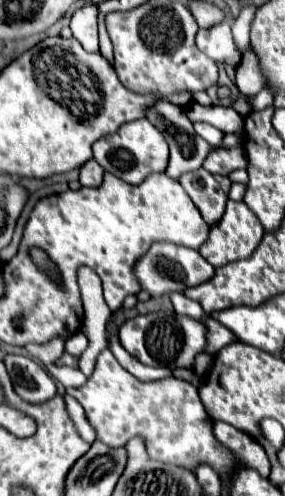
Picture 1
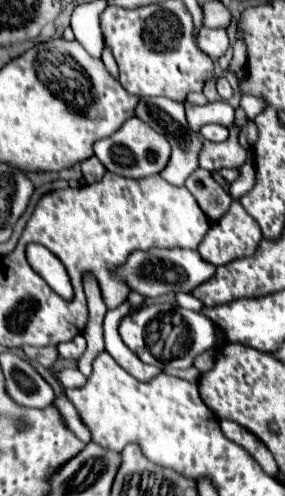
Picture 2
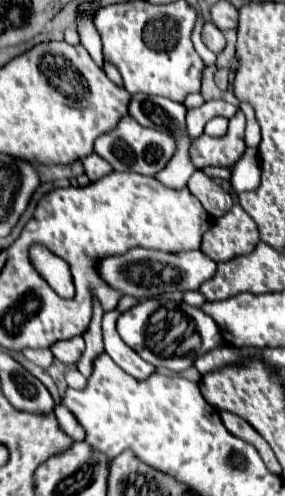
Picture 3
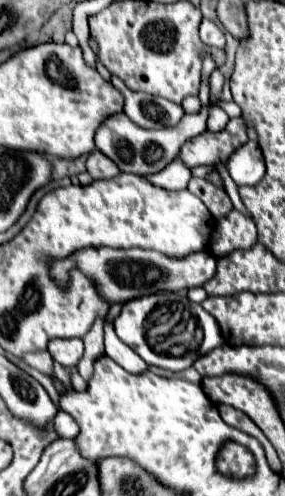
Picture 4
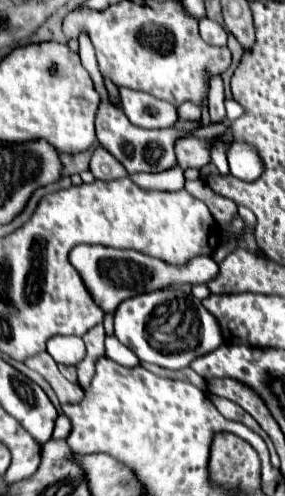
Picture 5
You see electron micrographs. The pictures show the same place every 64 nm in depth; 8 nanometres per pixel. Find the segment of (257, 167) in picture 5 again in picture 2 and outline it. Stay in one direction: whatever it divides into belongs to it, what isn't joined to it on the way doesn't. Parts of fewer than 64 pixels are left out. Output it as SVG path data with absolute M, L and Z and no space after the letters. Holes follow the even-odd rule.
M249 155L249 159L243 166L240 167L240 178L236 182L230 184L230 196L234 200L238 200L240 196L244 196L256 182L256 172L252 156Z

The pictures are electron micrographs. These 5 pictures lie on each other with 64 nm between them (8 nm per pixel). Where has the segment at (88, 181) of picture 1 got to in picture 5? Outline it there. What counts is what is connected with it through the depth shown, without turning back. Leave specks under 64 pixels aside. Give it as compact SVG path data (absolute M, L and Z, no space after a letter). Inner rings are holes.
M100 146L92 154L90 172L98 180L116 180L116 178L126 176L126 170L122 168L122 164L116 158L112 158L112 154L108 154L108 150L104 150Z

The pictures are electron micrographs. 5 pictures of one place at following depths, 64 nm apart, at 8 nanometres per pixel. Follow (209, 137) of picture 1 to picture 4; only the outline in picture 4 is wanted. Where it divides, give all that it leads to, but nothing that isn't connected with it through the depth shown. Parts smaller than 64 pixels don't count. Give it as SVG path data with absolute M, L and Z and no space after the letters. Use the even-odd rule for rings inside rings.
M214 106L212 110L210 110L210 118L208 118L208 130L210 132L220 132L220 130L224 130L226 128L226 124L228 124L228 114L224 112L224 110L220 110L218 106Z

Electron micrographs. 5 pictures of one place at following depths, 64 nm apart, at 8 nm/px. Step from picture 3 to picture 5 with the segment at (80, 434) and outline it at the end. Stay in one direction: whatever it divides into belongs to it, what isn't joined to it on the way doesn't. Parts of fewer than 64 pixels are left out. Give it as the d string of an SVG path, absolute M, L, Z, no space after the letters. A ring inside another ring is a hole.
M60 414L60 416L56 418L56 426L54 426L54 438L66 438L70 430L72 430L72 424L68 422L68 416Z

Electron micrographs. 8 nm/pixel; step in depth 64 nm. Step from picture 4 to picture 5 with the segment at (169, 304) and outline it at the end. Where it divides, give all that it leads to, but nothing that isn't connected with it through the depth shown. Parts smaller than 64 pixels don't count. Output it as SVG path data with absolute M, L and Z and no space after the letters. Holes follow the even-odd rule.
M164 288L124 300L114 314L114 334L142 362L158 364L168 370L182 370L198 356L216 350L222 344L216 318L200 304L200 300L178 288Z

